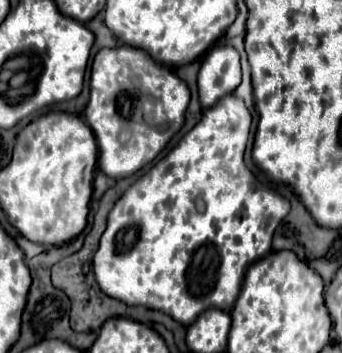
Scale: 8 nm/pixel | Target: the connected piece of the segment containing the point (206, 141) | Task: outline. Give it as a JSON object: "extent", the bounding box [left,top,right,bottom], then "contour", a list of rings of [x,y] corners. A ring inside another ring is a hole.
{"extent":[93,46,289,326],"contour":[[[231,46],[211,48],[201,60],[199,102],[203,108],[213,106],[217,100],[219,102],[205,110],[195,128],[187,132],[183,140],[147,172],[147,176],[141,176],[131,184],[109,212],[107,228],[93,258],[95,278],[101,292],[107,296],[129,306],[145,306],[165,312],[175,322],[189,326],[209,308],[231,312],[249,264],[271,252],[273,232],[289,214],[289,200],[277,192],[263,190],[243,162],[251,130],[251,114],[241,98],[229,94],[235,92],[239,84],[241,66],[237,50]]]}

